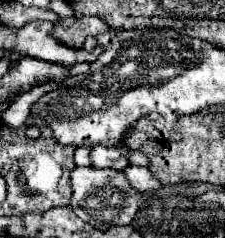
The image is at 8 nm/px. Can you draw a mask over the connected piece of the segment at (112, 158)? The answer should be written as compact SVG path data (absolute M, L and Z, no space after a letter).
M124 135L118 145L110 145L110 147L96 145L90 153L92 167L96 167L96 169L108 169L108 167L110 169L126 169L130 165L128 153L130 153L130 149L124 145Z

